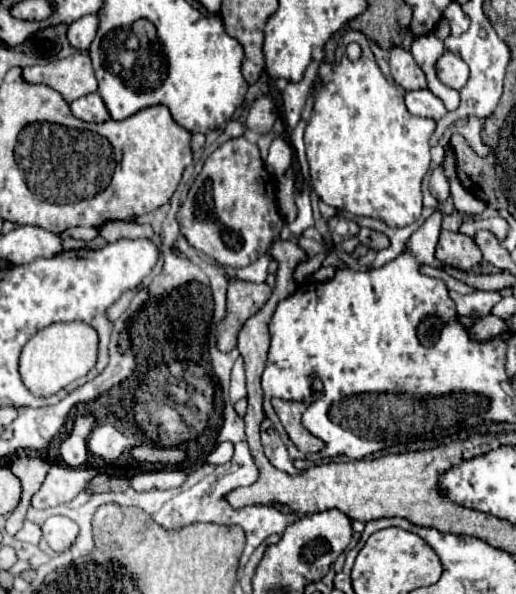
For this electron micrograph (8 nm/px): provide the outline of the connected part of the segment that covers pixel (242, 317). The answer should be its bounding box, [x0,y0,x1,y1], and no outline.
[217,273,271,351]

